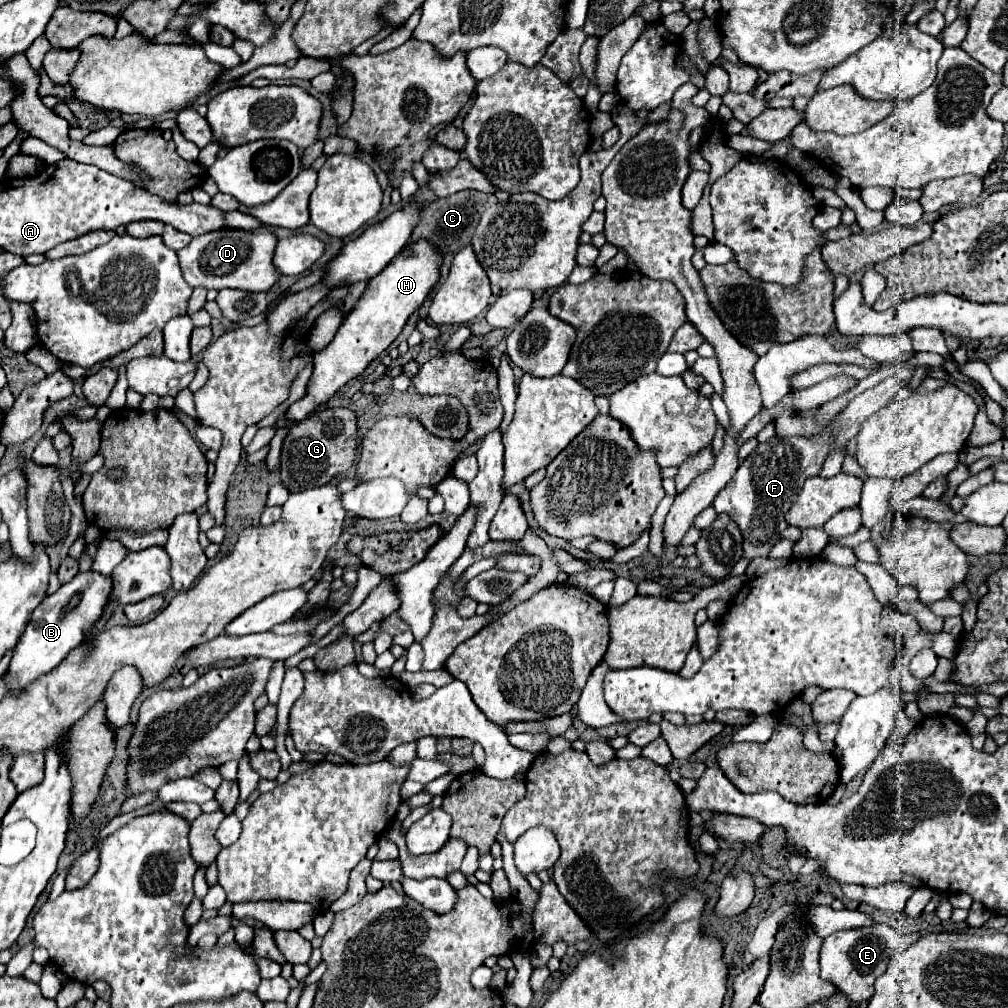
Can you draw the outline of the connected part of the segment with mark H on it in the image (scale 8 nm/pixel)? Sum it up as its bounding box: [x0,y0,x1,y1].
[276,240,442,426]

